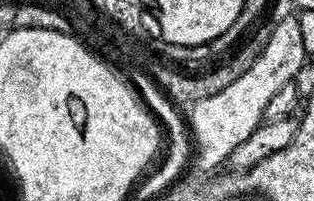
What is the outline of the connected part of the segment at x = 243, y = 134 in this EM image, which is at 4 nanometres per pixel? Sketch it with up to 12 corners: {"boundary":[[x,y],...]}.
{"boundary":[[295,18],[276,23],[261,58],[194,101],[197,151],[187,184],[218,173],[264,123],[285,85]]}

